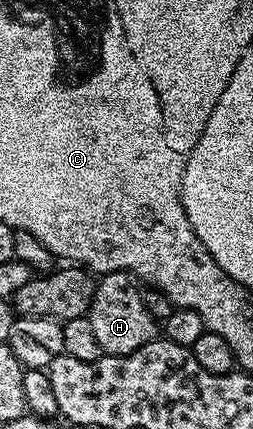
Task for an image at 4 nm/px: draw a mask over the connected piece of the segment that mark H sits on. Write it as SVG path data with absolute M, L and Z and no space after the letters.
M103 273L98 278L93 303L86 316L97 335L97 343L101 343L101 351L109 357L128 357L157 337L155 317L149 307L145 307L143 289L130 273Z

